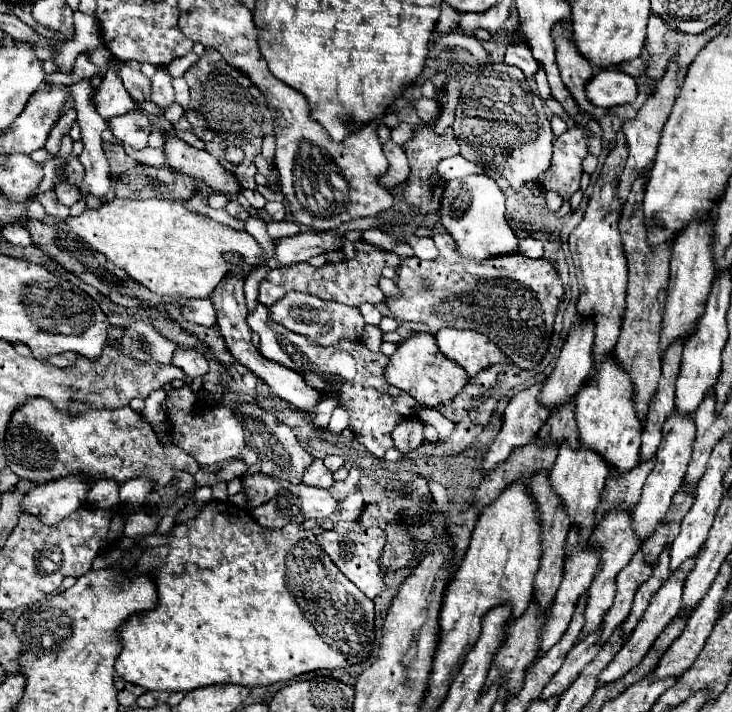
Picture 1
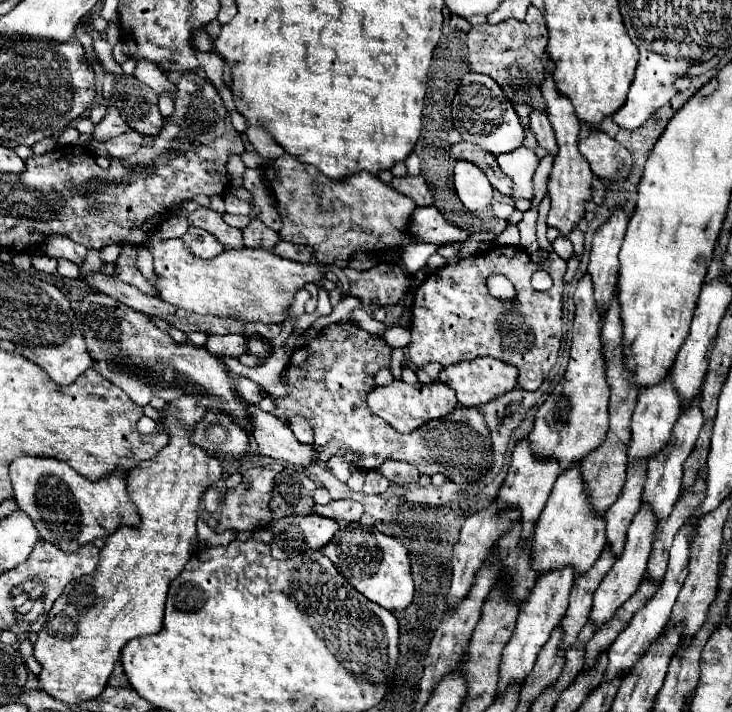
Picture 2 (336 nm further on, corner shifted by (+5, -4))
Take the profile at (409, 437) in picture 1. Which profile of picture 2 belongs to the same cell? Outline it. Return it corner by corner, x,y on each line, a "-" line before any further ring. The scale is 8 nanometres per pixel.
383,461
381,467
375,469
377,473
381,473
383,477
387,477
391,483
417,483
419,481
419,471
415,465
407,463
407,461

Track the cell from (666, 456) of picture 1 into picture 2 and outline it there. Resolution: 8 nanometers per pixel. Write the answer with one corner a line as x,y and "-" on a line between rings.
643,503
639,513
635,515
633,523
629,525
623,553
617,557
615,565
611,567
611,571
607,573
607,577
601,581
599,589
595,591
593,611
591,611
591,617
589,617
591,621
595,621
595,625
601,625
603,621
609,621
611,613
615,613
615,609
619,609
619,605
623,605
637,591
639,583
643,581
643,577
647,573
647,561
649,561
649,555
651,555
651,549
653,549
655,527
657,527
657,519
655,519
653,509
651,509
651,505

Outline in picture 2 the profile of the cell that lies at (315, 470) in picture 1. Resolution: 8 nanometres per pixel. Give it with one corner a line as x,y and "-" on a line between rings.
335,499
327,505
313,505
313,513
319,513
323,517
331,517
335,521
353,523
353,521
361,519
363,505
353,499

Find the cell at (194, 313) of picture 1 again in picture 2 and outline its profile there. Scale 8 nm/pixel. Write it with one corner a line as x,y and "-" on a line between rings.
209,335
205,347
211,355
239,357
247,353
247,343
245,343
245,337
241,335

